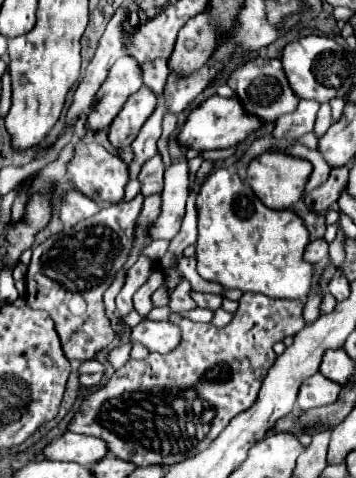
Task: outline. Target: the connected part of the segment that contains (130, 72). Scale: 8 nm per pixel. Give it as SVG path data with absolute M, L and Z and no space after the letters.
M131 57L119 59L107 79L103 81L97 95L101 95L99 101L91 107L91 113L87 117L87 129L107 129L111 121L117 117L117 113L123 109L129 95L139 91L143 85L139 63Z

